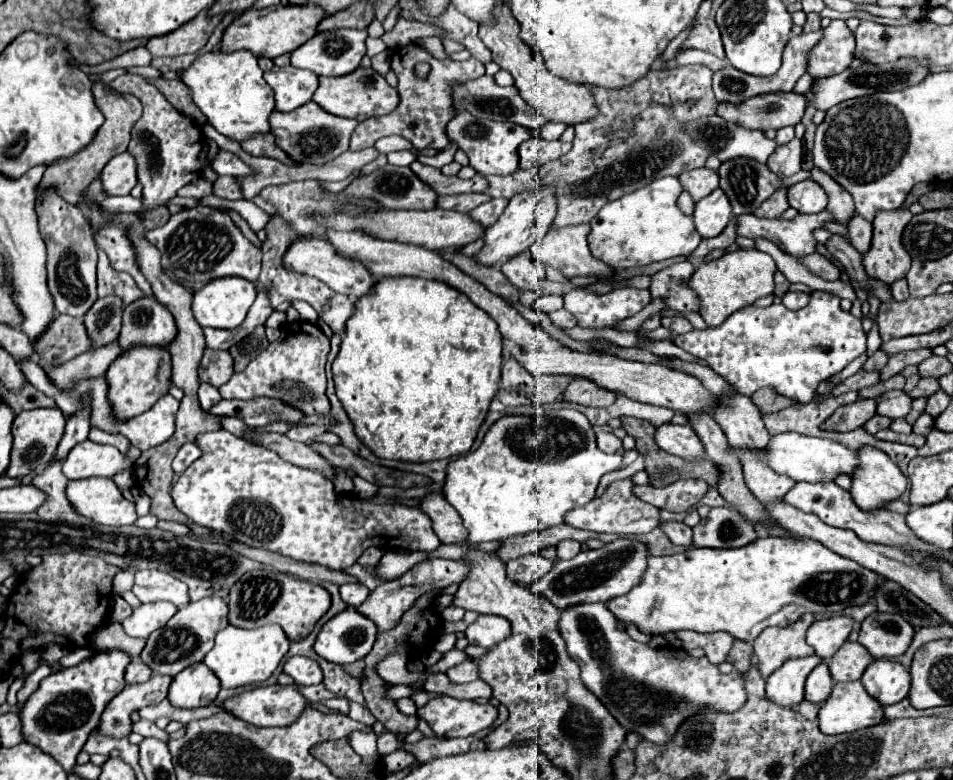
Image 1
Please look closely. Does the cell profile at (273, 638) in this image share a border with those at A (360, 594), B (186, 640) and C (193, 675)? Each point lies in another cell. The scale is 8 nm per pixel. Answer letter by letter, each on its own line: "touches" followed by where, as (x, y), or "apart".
A: apart
B: touches (213, 640)
C: touches (213, 672)

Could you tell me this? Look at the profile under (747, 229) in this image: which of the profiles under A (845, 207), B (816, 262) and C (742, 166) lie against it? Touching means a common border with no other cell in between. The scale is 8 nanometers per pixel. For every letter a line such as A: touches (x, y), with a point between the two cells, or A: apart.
A: touches (831, 214)
B: touches (808, 254)
C: touches (744, 213)

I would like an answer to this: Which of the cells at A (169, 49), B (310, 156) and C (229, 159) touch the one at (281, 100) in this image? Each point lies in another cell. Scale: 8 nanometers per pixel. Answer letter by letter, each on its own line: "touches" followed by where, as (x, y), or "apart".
A: apart
B: touches (293, 109)
C: apart

